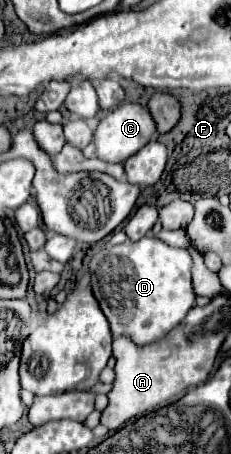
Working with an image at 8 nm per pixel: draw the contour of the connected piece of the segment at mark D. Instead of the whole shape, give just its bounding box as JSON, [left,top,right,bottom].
[89,236,195,344]

